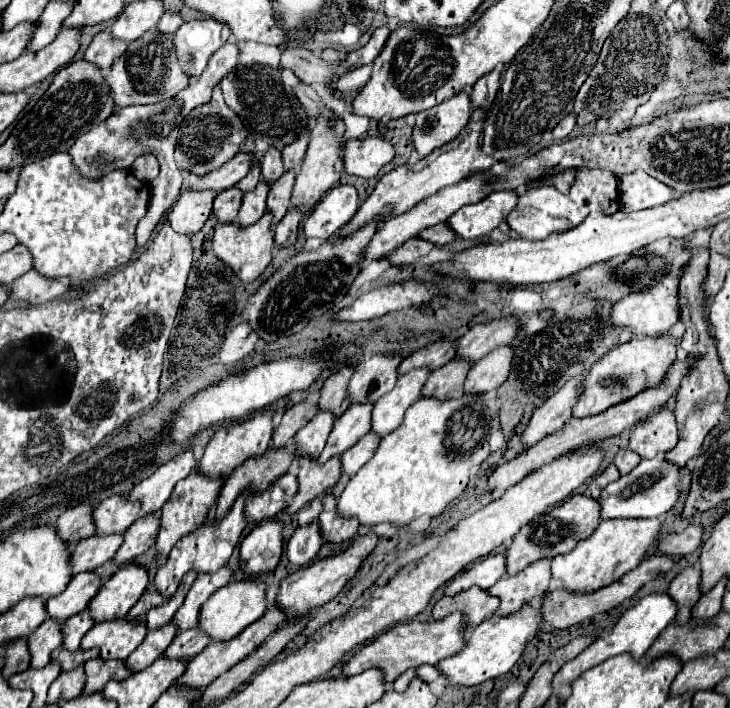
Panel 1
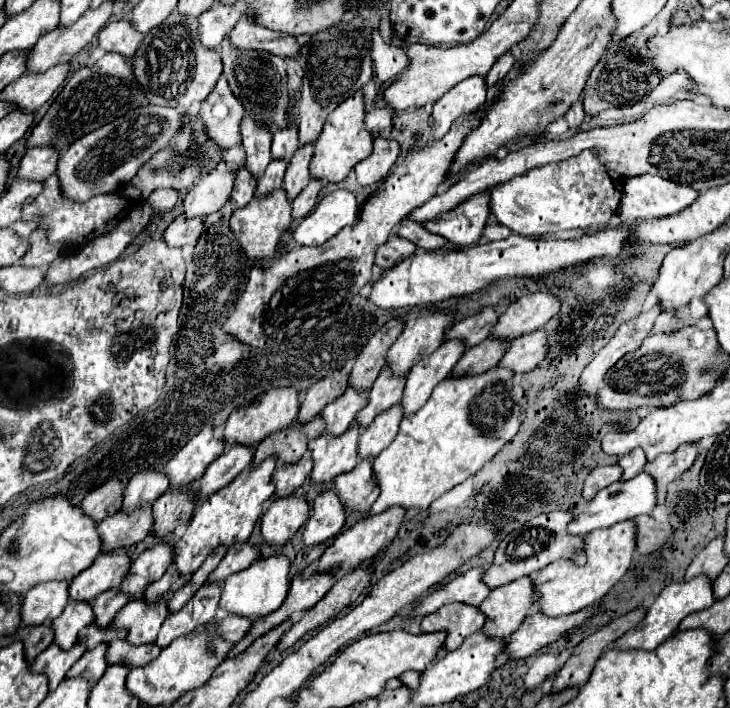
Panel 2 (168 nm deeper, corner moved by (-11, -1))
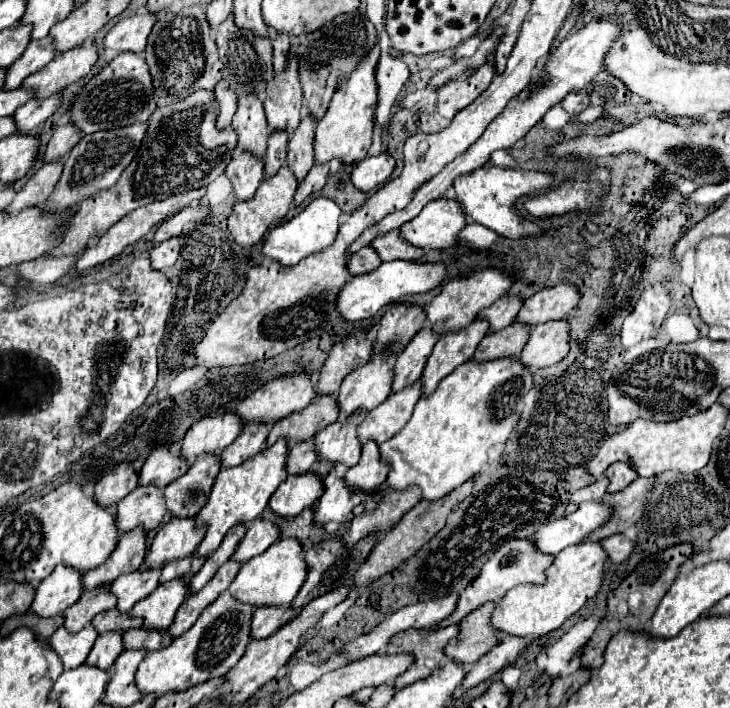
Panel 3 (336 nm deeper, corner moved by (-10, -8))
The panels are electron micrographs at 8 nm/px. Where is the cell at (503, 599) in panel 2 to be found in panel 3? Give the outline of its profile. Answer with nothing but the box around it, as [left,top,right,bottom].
[445,602,501,666]

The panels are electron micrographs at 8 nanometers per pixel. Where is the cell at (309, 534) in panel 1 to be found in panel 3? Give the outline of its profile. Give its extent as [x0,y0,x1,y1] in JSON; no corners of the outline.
[313,470,361,528]

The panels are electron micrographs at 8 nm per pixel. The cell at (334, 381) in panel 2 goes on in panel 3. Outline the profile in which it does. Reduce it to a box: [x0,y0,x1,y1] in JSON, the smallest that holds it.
[317,332,373,396]

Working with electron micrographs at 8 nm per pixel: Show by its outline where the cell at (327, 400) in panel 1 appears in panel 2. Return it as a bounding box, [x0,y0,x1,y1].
[350,319,404,389]

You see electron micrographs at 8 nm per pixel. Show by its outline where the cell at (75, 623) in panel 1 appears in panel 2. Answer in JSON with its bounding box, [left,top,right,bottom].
[92,589,130,627]

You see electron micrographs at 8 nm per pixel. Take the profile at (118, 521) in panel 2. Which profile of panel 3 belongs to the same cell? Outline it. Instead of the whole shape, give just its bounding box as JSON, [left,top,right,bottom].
[115,486,165,532]

